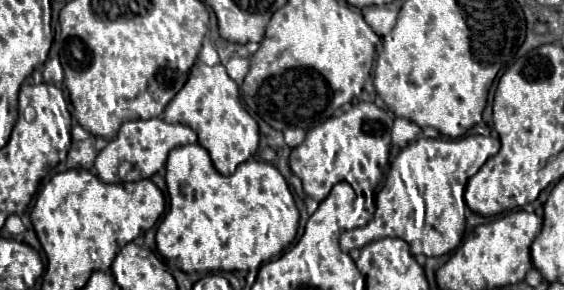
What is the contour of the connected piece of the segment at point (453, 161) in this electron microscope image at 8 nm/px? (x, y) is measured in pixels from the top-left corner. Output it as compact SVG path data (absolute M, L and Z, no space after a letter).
M467 135L458 139L423 137L413 141L390 163L385 185L377 199L376 193L369 197L367 191L361 189L361 193L355 193L355 205L341 210L341 250L349 252L351 249L361 249L367 243L383 237L407 241L414 256L439 257L457 249L465 233L465 183L497 151L499 139L483 135Z

